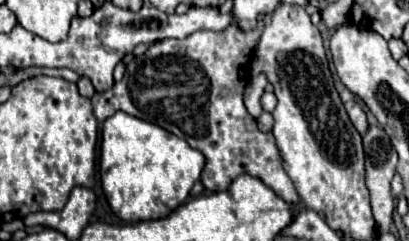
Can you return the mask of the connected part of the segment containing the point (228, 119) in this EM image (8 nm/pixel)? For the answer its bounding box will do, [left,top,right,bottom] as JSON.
[91,16,299,204]

